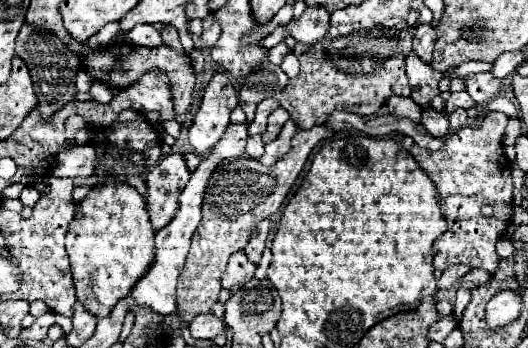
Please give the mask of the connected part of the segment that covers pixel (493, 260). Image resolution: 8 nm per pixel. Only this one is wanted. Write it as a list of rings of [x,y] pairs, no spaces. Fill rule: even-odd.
[[[489,113],[479,129],[463,127],[457,133],[445,137],[441,151],[427,151],[419,145],[411,147],[411,157],[417,161],[419,169],[427,173],[437,189],[443,215],[447,219],[447,231],[433,243],[433,265],[445,271],[453,265],[481,267],[493,273],[499,265],[499,255],[495,253],[495,243],[503,237],[505,229],[511,225],[511,161],[503,155],[501,137],[505,133],[509,117],[505,113]],[[491,205],[495,213],[491,217],[481,215],[481,207]]]

